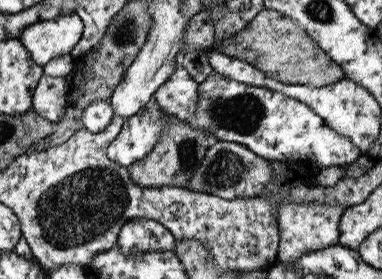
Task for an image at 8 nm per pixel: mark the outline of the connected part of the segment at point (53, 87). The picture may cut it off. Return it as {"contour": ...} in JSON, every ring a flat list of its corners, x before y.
{"contour":[[43,75,39,87,33,95,33,113,49,119,53,125,59,123,65,117,67,111,67,97,69,97,69,85,65,77,53,77]]}

